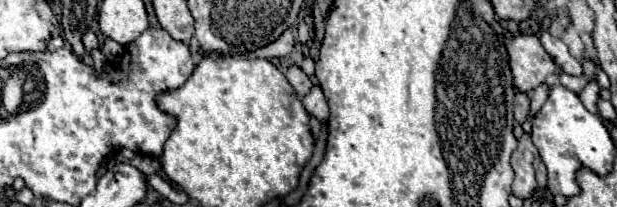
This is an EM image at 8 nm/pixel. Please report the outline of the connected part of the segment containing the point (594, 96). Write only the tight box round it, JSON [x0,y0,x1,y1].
[581,80,599,112]

